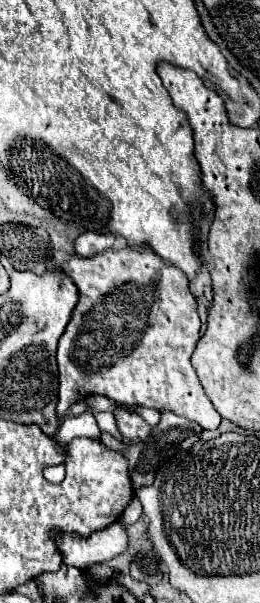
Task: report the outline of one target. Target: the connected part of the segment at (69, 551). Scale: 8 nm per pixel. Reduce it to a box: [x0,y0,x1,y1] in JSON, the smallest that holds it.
[55,520,127,568]

